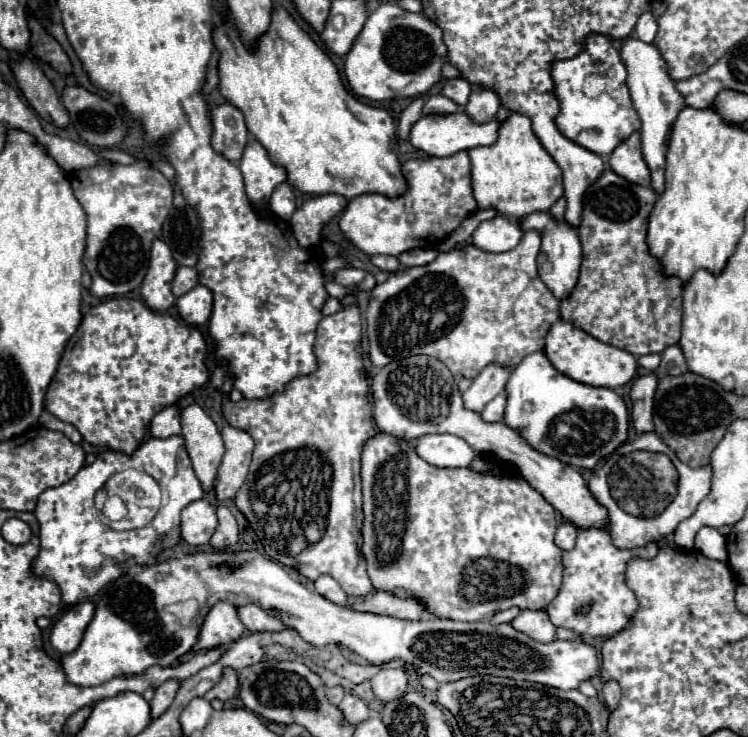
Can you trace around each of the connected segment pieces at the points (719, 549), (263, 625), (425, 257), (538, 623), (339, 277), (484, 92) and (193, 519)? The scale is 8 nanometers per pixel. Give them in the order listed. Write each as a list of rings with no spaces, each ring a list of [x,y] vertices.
[[[702,527],[696,535],[694,547],[708,559],[726,561],[726,539],[714,527]]]
[[[244,605],[238,609],[238,615],[250,633],[260,633],[260,631],[274,633],[274,631],[286,629],[286,625],[280,617],[276,617],[274,613],[270,613],[268,609],[262,609],[258,605]]]
[[[412,249],[412,251],[406,251],[398,257],[400,265],[404,267],[416,267],[416,265],[426,265],[430,261],[434,261],[438,255],[436,249]]]
[[[544,609],[540,611],[522,611],[514,621],[512,627],[520,633],[526,633],[534,641],[548,643],[556,639],[556,627],[552,625],[548,613]]]
[[[346,267],[346,269],[334,273],[334,281],[340,283],[340,285],[344,285],[344,287],[354,287],[354,285],[358,285],[358,283],[364,279],[364,275],[366,275],[364,269]]]
[[[478,87],[472,91],[468,105],[464,107],[464,111],[476,121],[476,123],[486,123],[490,119],[494,119],[494,115],[500,109],[500,97],[494,89],[486,89],[486,87]]]
[[[198,499],[182,511],[182,539],[190,545],[206,545],[216,525],[216,509],[206,499]]]

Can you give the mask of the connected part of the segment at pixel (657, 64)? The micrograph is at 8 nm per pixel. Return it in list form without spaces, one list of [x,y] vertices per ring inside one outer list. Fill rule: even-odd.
[[[626,37],[620,47],[620,59],[624,61],[624,67],[628,71],[626,85],[630,91],[632,105],[642,121],[642,127],[640,127],[642,155],[652,173],[652,189],[660,195],[664,193],[664,169],[666,169],[666,151],[668,151],[670,131],[680,109],[686,107],[686,101],[682,93],[676,91],[674,81],[668,75],[668,65],[654,43],[644,43],[636,37]]]

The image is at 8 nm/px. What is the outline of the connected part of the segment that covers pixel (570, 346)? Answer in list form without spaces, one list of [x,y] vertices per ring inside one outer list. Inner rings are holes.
[[[558,319],[548,331],[544,353],[552,361],[558,373],[564,373],[566,377],[572,377],[574,381],[580,381],[592,387],[616,389],[620,385],[626,385],[634,377],[636,367],[638,367],[636,357],[630,355],[628,351],[602,343],[596,337],[588,335],[584,329],[578,329],[570,325],[570,321],[564,321],[564,319]]]

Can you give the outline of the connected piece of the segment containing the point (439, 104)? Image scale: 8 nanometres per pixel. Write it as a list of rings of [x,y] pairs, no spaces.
[[[444,95],[428,97],[424,107],[422,107],[424,115],[448,115],[448,113],[458,113],[458,111],[462,111],[462,107],[456,105],[454,101],[450,101],[448,97],[444,97]]]

